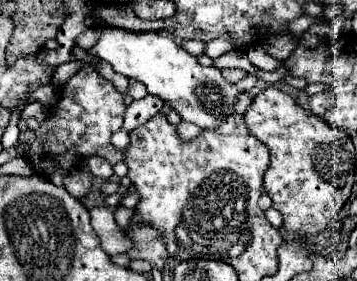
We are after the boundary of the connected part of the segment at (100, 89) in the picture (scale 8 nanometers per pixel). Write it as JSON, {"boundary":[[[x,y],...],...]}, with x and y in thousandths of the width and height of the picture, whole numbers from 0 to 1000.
{"boundary":[[[232,231],[232,246],[171,317],[160,388],[104,466],[59,466],[48,523],[64,530],[64,559],[104,609],[104,623],[182,665],[204,701],[221,708],[238,701],[261,665],[261,623],[238,594],[238,559],[277,552],[311,587],[345,573],[345,537],[311,523],[311,473],[339,459],[345,402],[345,338],[266,246]]]}

